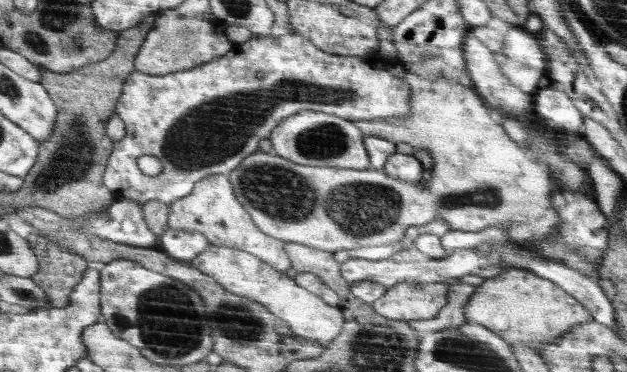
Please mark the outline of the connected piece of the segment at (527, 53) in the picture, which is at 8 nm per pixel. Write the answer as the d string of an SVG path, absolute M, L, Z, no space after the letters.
M514 27L504 35L502 54L528 64L532 68L544 68L544 55L542 45L537 36L526 28Z

